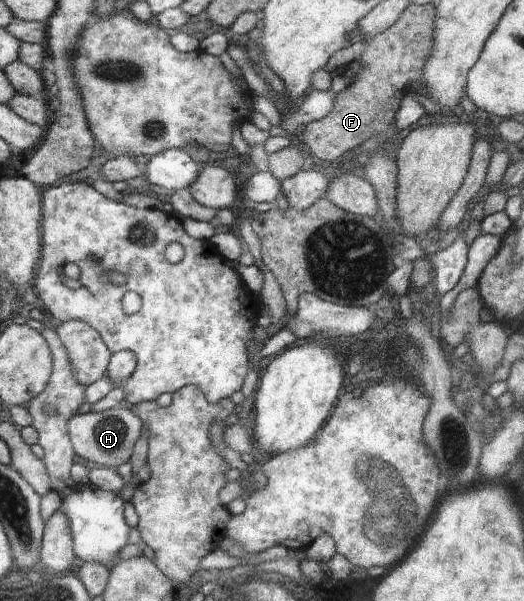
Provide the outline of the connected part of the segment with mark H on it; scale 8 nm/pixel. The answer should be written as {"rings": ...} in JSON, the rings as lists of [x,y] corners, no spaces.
{"rings":[[[124,404],[97,413],[73,416],[68,421],[68,434],[77,457],[108,468],[117,468],[130,461],[135,443],[140,438],[143,421],[132,407]]]}

